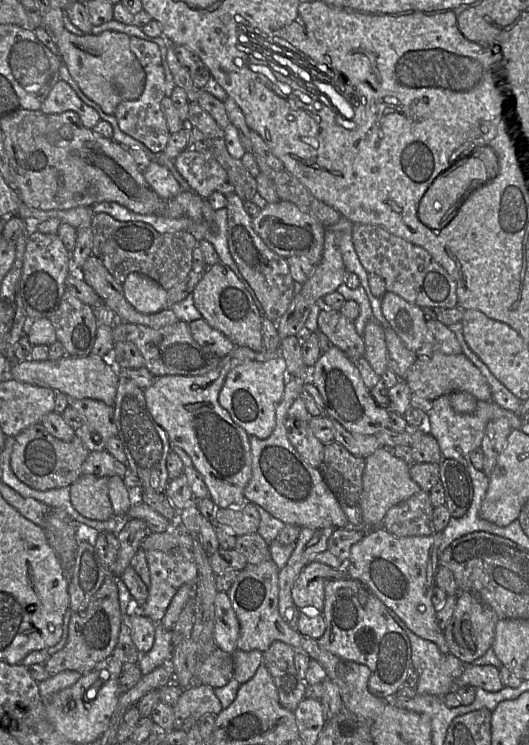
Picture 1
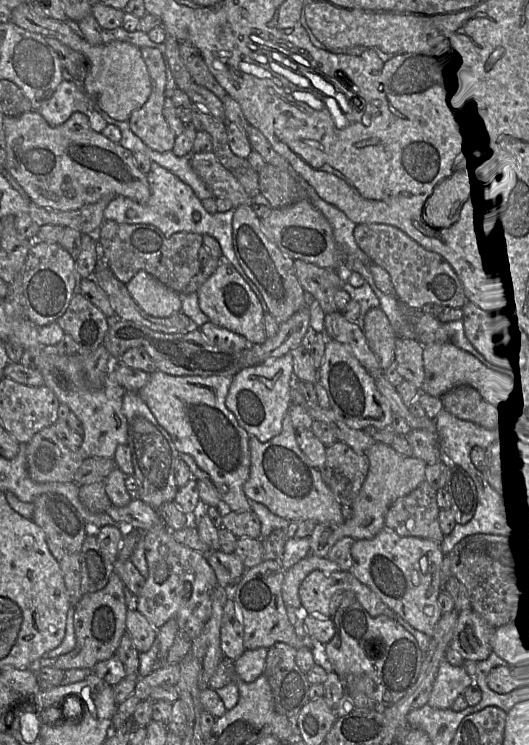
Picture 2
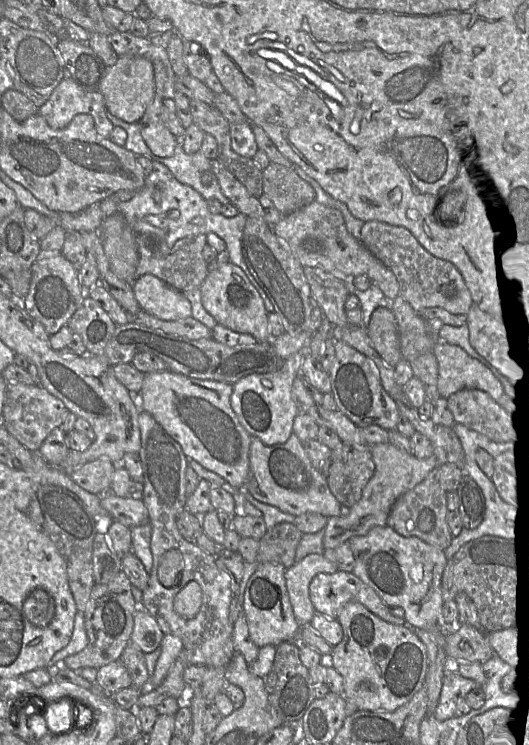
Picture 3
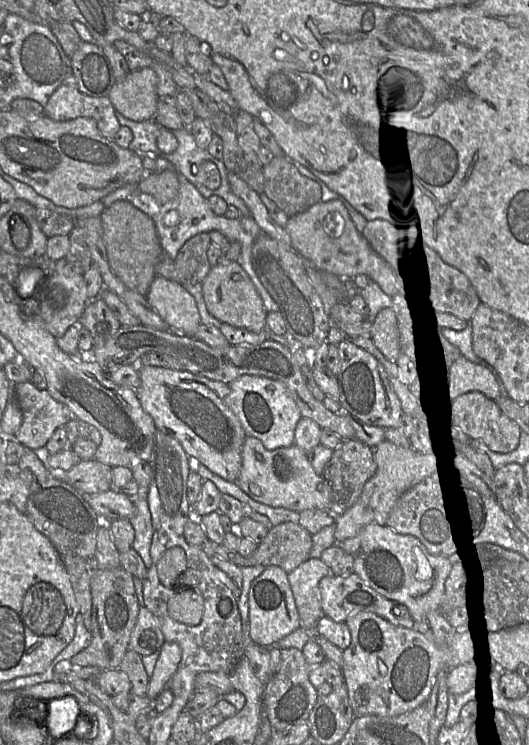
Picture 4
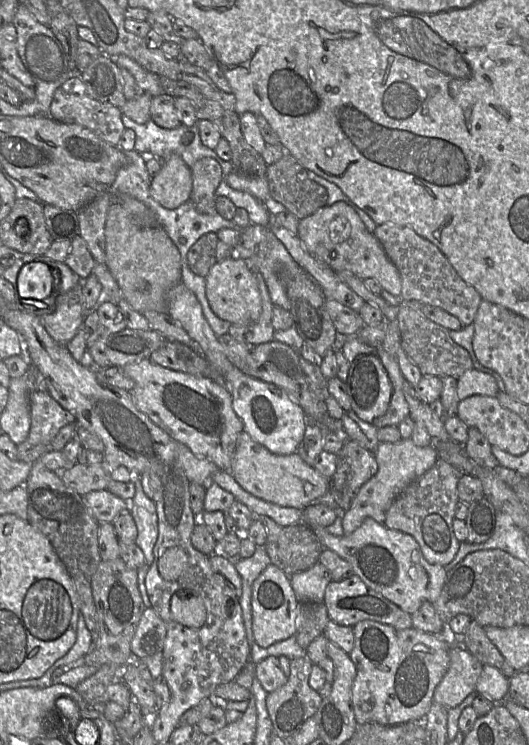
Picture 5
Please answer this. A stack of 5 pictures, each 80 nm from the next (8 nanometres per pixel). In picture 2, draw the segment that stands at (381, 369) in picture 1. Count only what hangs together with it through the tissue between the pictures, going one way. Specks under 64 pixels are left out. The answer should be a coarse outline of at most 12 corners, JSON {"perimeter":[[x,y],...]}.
{"perimeter":[[381,308],[363,331],[385,371],[395,363],[397,336]]}

